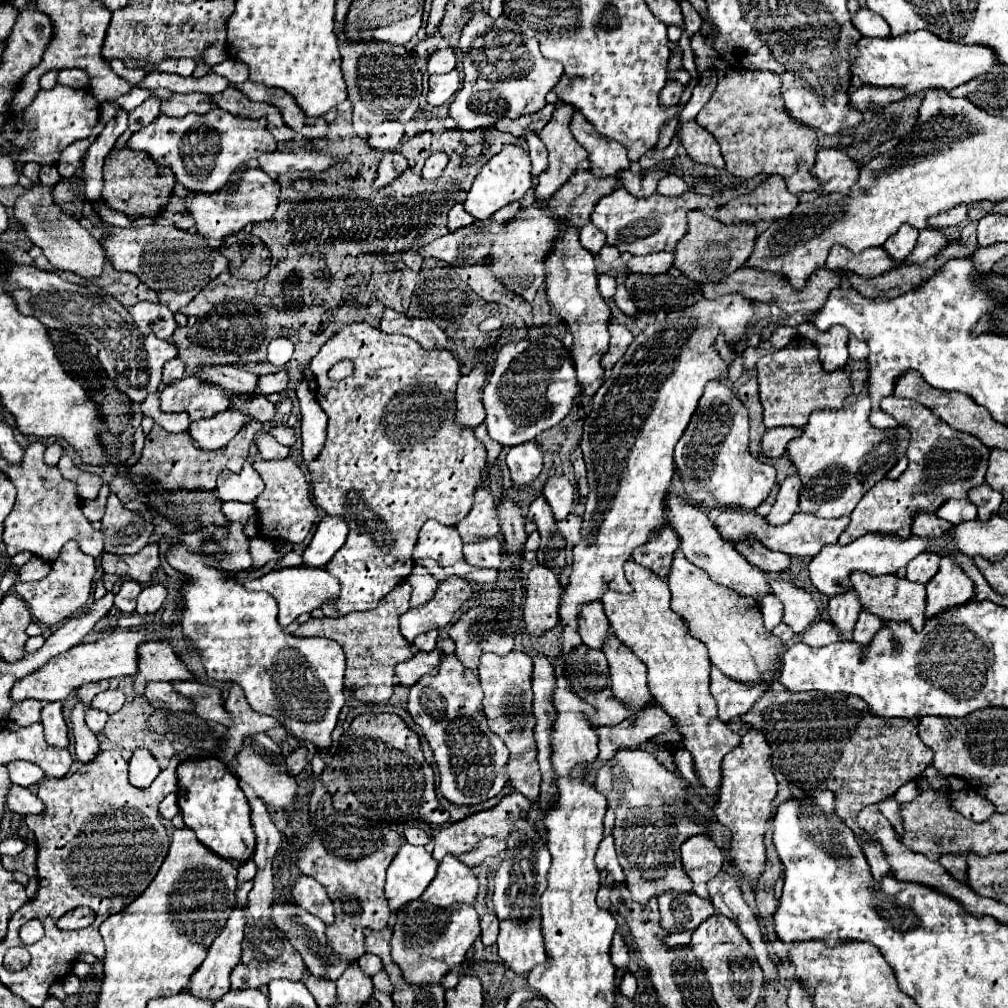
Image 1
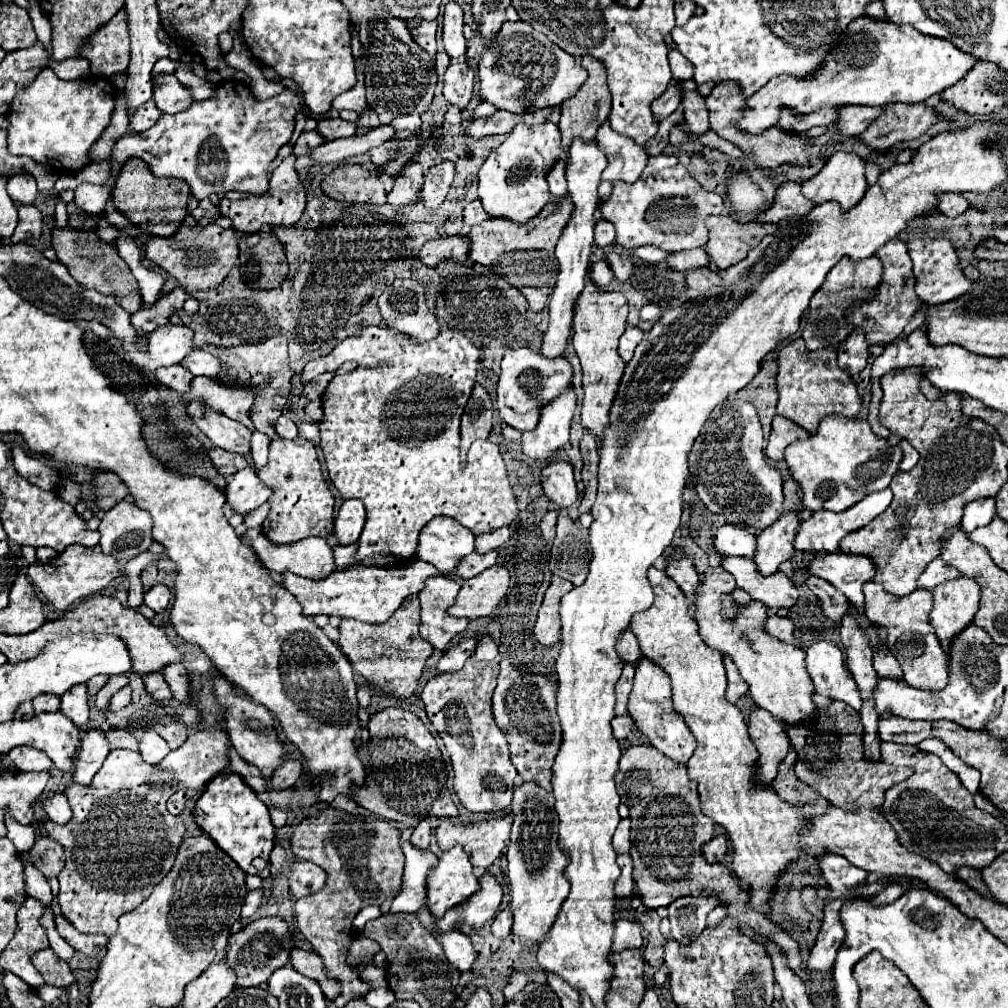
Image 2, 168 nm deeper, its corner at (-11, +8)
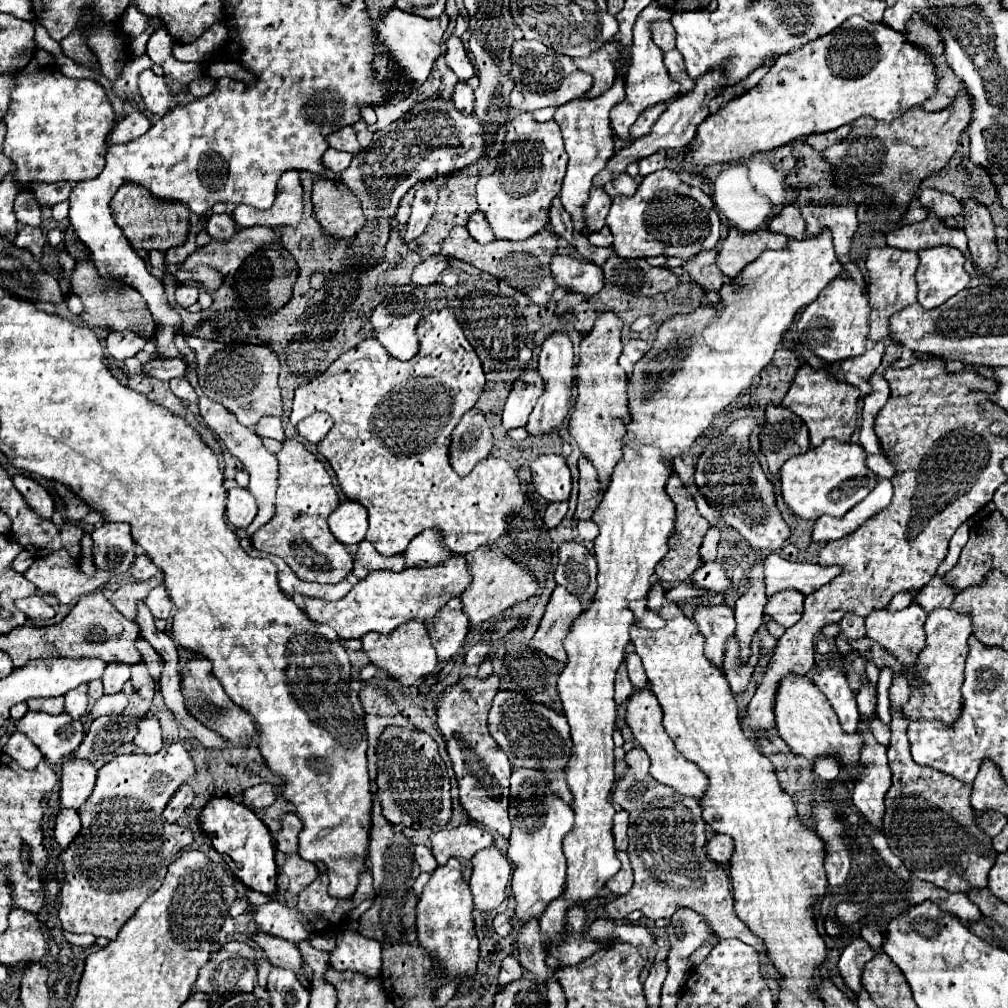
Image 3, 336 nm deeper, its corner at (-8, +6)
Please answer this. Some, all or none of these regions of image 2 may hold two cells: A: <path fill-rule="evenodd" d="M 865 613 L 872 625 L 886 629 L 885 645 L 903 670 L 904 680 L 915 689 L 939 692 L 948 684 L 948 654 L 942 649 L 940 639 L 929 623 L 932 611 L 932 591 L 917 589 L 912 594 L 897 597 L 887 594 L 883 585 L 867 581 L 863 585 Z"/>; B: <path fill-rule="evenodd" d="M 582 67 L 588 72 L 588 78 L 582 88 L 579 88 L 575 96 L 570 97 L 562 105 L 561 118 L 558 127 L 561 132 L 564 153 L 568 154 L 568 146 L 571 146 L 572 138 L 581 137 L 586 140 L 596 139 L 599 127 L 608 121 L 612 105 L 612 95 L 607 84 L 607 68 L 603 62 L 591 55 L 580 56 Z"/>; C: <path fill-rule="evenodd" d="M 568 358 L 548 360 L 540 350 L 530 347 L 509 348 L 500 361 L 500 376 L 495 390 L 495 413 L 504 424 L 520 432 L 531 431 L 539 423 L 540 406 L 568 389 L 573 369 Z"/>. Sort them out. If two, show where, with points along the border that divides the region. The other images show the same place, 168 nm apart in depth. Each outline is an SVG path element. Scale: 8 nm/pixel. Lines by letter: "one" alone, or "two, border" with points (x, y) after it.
A: one
B: one
C: one

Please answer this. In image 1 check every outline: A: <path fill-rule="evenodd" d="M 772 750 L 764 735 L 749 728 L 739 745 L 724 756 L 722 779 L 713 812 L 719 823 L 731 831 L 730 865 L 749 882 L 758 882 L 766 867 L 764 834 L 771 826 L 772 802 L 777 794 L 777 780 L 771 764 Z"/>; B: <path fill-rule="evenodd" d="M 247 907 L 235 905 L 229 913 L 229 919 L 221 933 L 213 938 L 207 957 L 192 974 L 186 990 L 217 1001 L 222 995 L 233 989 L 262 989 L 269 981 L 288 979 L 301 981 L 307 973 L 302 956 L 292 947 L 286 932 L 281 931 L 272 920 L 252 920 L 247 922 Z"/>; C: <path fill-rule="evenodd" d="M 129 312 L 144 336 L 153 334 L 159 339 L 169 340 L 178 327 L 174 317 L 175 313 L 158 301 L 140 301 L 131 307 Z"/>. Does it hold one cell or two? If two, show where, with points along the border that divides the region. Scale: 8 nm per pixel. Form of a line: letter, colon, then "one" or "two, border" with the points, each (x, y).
A: one
B: two, border (247, 922), (244, 925), (239, 961), (233, 967), (228, 977), (231, 987)
C: one

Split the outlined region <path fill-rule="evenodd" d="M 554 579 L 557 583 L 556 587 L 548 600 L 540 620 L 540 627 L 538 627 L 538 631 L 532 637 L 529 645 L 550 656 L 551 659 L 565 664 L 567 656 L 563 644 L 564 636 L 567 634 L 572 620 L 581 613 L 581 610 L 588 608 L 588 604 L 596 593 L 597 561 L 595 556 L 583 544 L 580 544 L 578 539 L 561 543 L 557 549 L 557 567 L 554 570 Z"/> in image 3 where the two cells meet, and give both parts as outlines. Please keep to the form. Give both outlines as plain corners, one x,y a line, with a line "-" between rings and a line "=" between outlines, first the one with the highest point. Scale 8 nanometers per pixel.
578,539
567,540
557,549
557,567
554,570
557,585
565,587
581,599
582,610
594,598
597,588
597,561
=
556,584
540,620
540,627
529,645
551,659
565,664
567,656
563,644
564,636
572,620
581,613
582,604
580,598
570,593
567,588

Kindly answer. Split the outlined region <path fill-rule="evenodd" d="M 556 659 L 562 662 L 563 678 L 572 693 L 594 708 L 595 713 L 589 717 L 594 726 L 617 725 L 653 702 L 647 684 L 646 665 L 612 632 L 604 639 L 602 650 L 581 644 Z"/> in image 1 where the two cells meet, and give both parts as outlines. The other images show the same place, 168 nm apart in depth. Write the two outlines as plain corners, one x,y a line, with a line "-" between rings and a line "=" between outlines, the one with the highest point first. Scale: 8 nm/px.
612,632
604,639
602,650
608,660
612,692
629,704
629,717
633,717
644,705
653,702
646,665
=
581,644
579,647
573,647
570,653
560,654
556,659
562,662
563,678
567,681
572,693
594,708
595,713
589,717
594,726
617,725
629,718
631,712
629,704
622,702
612,692
608,660
603,650
592,649
586,644

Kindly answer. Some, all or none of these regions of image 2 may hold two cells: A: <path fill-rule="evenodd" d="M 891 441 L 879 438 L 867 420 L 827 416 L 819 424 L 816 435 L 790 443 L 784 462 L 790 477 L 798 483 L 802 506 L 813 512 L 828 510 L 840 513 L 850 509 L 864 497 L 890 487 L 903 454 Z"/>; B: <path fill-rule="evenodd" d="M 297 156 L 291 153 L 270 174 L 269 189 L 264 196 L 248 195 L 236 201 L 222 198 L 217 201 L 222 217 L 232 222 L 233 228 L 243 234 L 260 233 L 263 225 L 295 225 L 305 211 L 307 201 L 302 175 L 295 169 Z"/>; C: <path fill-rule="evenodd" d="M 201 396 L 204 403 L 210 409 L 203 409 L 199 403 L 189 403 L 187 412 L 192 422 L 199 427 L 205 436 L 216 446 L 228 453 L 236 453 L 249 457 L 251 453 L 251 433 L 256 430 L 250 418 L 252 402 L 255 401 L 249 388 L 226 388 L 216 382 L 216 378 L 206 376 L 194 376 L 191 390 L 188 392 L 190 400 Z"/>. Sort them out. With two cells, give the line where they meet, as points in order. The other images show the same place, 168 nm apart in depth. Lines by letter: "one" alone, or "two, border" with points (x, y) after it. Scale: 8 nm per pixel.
A: one
B: one
C: two, border (210, 408), (220, 410), (225, 415), (241, 422), (251, 432)

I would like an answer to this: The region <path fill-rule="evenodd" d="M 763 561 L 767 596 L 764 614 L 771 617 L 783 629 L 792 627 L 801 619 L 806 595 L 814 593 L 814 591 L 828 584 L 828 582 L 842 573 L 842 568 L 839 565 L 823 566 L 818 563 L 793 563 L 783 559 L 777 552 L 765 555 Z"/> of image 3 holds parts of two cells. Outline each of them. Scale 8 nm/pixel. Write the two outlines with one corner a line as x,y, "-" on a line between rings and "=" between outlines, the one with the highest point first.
777,552
765,555
763,561
766,596
772,596
784,590
801,591
806,596
842,573
839,565
793,563
783,559
=
784,590
767,596
764,614
781,628
790,628
801,619
805,595
801,591

